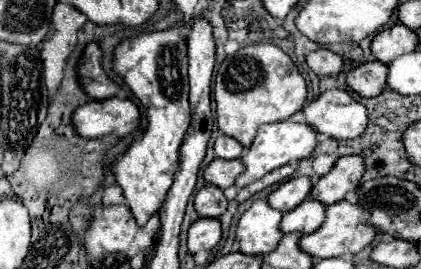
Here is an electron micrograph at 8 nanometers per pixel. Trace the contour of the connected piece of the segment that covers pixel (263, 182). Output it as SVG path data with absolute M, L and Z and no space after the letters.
M292 163L292 165L284 165L284 167L278 167L278 169L270 171L268 175L264 175L262 179L258 179L258 181L254 181L254 183L246 185L244 189L240 189L240 191L238 191L236 201L238 201L238 203L242 203L242 201L246 201L248 197L252 197L254 193L258 193L260 189L270 187L270 185L274 185L274 183L282 183L282 181L290 179L290 177L292 177L292 173L294 173L294 165L296 165L296 163Z

